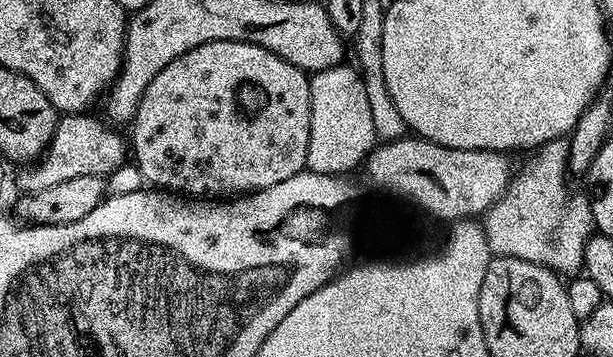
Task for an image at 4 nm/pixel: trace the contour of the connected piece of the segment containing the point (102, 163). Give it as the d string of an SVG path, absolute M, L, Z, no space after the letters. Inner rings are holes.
M90 113L61 114L57 118L52 140L38 162L32 166L24 165L19 168L21 192L31 193L38 189L46 189L50 185L58 185L58 181L67 181L69 177L83 175L107 177L126 163L130 147L125 136L123 139L116 132L119 130L113 129L103 118L94 119L91 115Z

